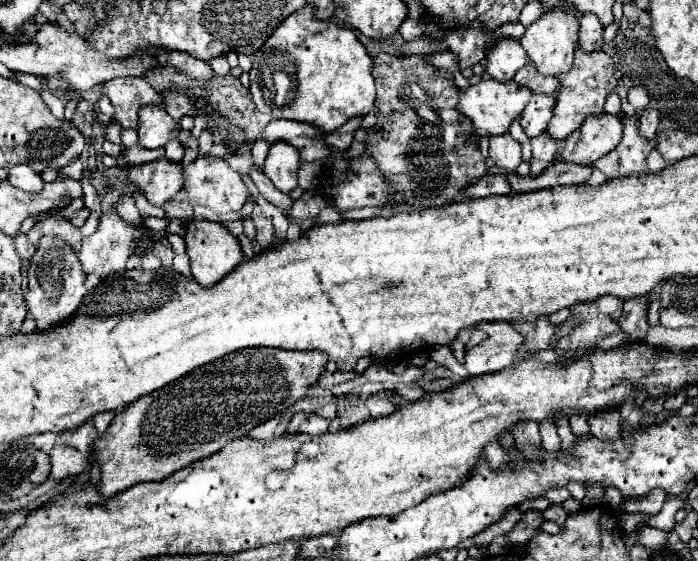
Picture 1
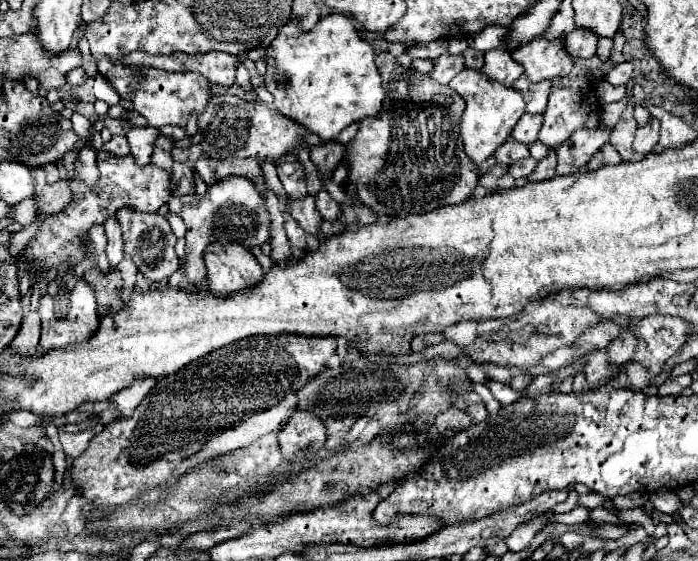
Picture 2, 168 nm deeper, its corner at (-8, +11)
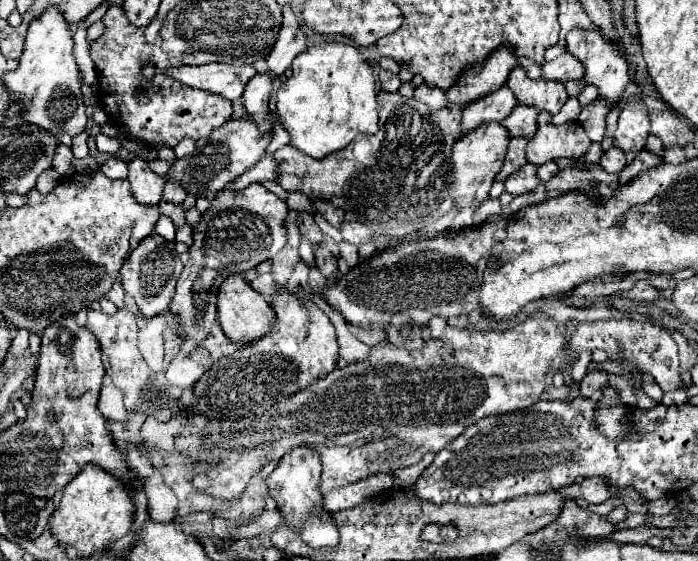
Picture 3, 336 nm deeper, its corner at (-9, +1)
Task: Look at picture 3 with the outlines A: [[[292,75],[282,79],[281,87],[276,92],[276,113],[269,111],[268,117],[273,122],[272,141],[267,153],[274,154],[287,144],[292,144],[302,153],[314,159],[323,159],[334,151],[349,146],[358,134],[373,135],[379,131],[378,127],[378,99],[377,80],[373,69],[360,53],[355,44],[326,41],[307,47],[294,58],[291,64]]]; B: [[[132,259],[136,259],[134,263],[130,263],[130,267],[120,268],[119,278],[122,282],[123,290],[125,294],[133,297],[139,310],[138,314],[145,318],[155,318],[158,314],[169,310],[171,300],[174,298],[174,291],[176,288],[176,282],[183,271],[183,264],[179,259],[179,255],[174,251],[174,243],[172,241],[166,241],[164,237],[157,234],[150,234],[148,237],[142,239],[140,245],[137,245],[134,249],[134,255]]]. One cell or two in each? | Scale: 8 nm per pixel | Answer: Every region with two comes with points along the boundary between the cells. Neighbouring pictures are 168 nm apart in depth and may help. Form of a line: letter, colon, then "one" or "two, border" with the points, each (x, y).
A: two, border (277, 117), (278, 123), (289, 134), (290, 143)
B: one

